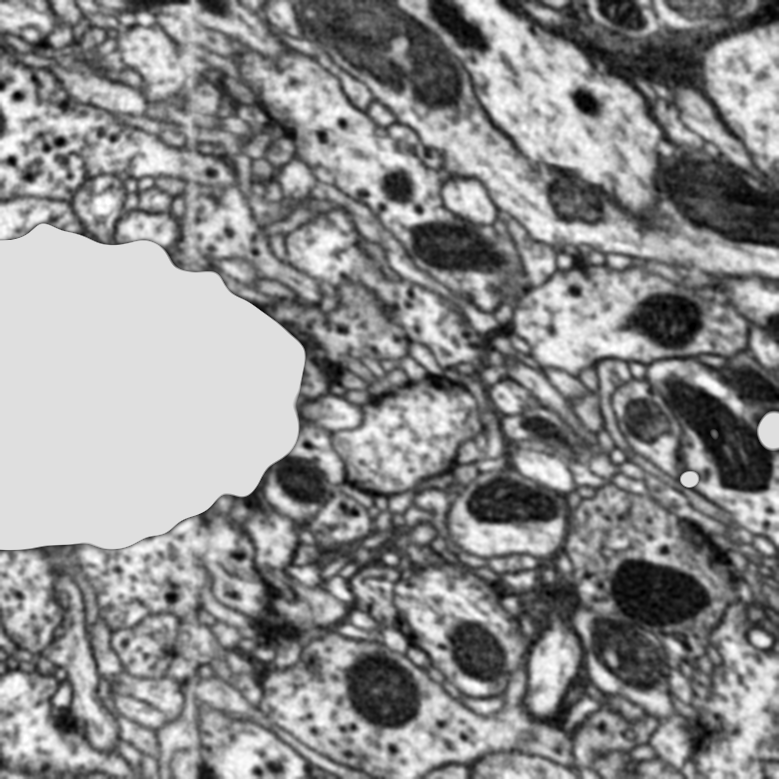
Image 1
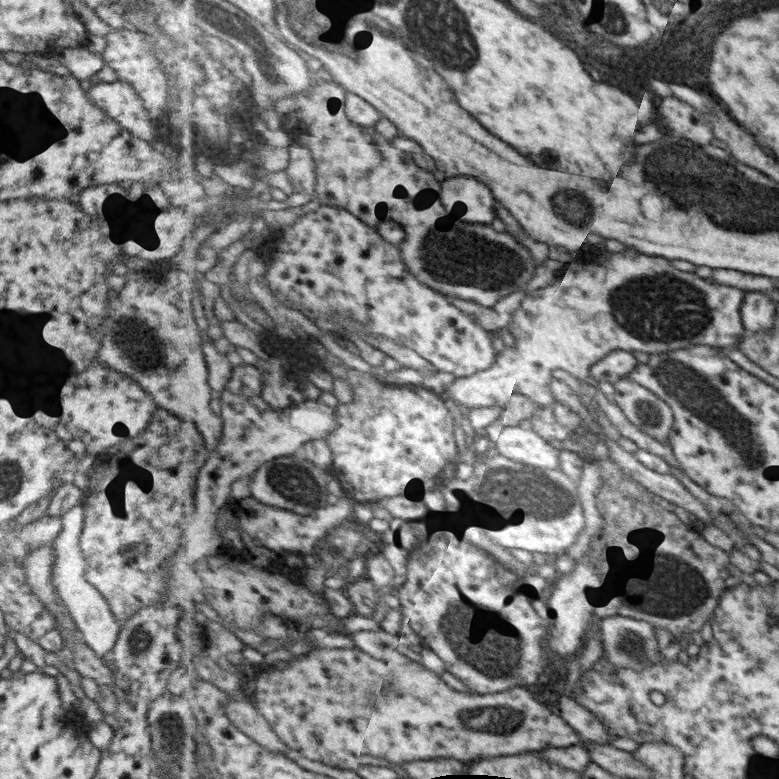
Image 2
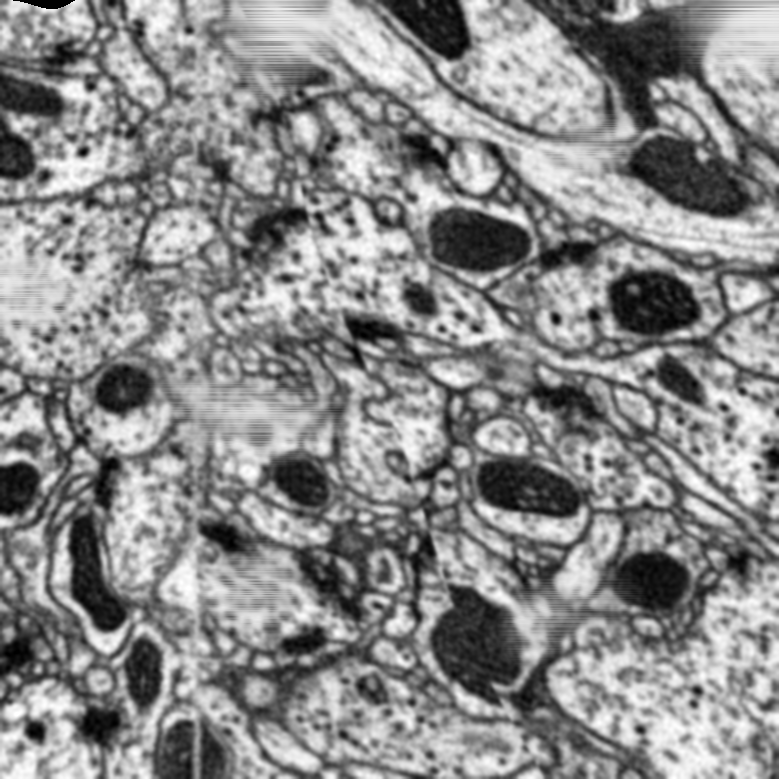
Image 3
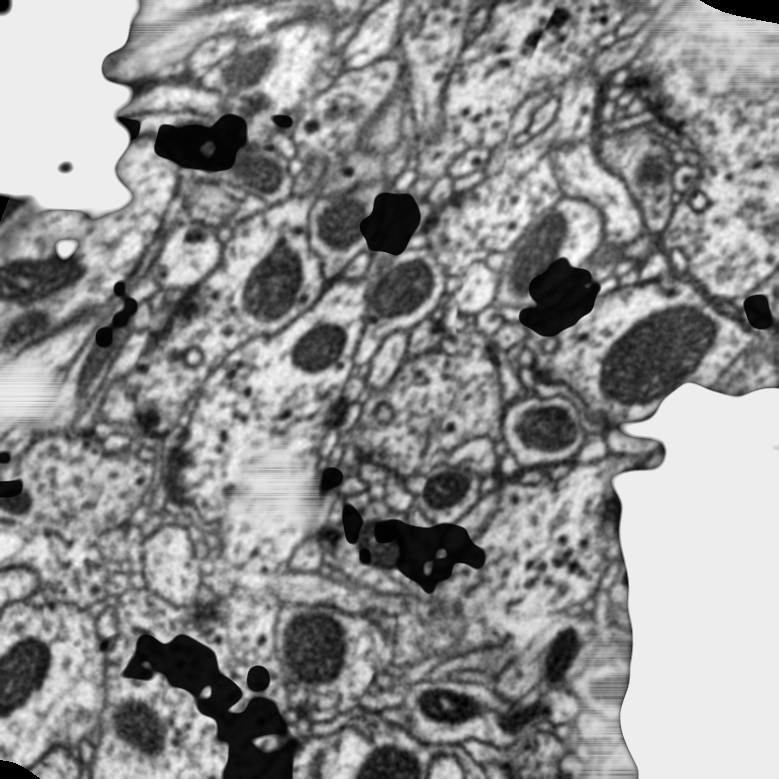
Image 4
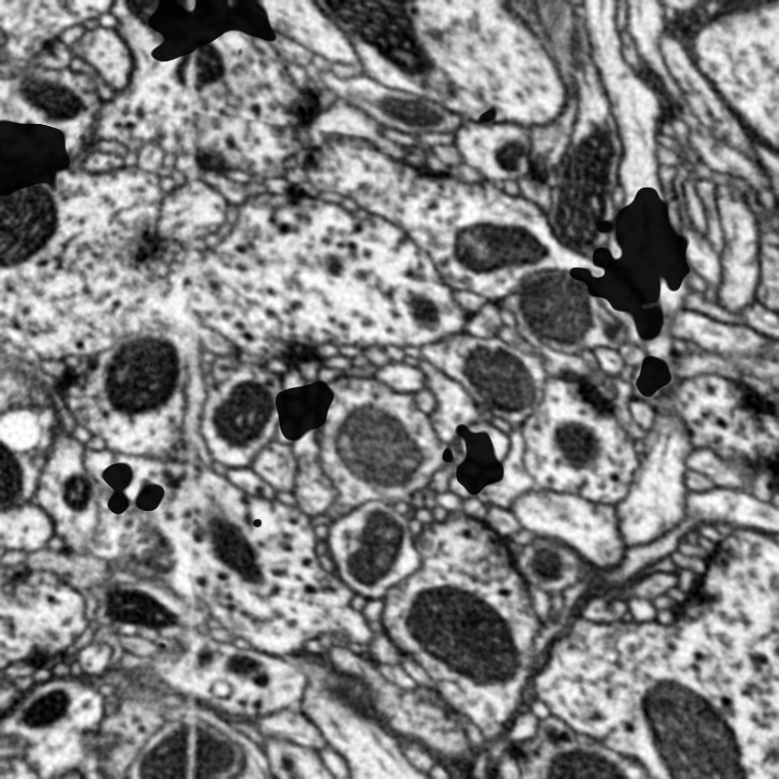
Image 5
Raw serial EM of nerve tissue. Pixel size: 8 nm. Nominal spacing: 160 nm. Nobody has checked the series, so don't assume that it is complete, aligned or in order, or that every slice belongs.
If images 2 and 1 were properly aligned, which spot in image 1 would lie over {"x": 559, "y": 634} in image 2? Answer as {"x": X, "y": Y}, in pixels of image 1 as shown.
{"x": 556, "y": 642}

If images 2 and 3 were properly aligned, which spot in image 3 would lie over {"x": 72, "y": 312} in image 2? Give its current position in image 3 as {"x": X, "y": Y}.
{"x": 80, "y": 316}

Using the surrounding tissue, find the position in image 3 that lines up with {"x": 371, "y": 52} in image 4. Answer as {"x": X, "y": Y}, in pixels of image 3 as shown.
{"x": 722, "y": 284}

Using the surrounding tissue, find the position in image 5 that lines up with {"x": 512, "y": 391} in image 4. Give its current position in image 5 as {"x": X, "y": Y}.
{"x": 403, "y": 508}

